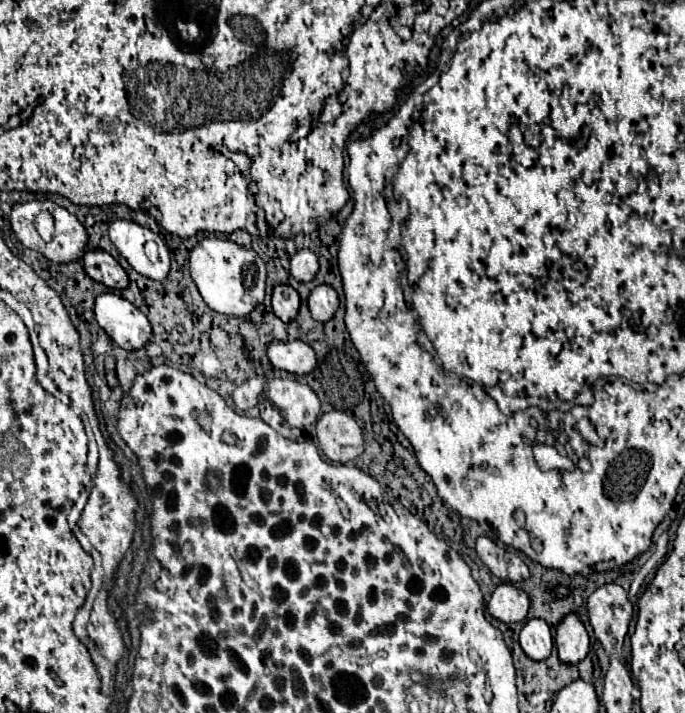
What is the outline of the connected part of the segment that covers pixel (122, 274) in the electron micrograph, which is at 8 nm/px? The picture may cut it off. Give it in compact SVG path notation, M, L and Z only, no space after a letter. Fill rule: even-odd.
M87 252L83 256L83 264L85 264L85 272L105 284L107 288L111 290L125 290L129 286L129 278L127 278L127 272L123 270L123 266L107 252Z

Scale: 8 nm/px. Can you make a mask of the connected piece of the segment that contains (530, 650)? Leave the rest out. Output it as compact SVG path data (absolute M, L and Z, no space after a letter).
M527 620L519 634L519 642L531 660L547 660L553 648L549 624L545 620Z

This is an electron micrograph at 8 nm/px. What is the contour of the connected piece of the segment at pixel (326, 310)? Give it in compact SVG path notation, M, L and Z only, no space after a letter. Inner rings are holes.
M321 284L317 286L311 296L309 296L309 310L311 310L311 316L319 322L329 322L335 312L339 308L339 296L337 292L327 286L327 284Z

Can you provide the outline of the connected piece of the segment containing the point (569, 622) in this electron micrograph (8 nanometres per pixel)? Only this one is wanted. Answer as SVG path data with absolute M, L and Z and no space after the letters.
M569 612L557 626L557 650L565 664L575 664L587 656L589 634L577 612Z

